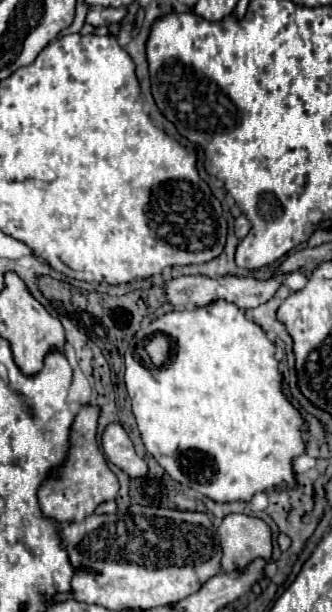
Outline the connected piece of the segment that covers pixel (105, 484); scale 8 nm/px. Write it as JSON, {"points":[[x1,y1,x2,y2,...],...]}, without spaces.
{"points":[[83,405,77,413,71,427,71,449,67,463,59,469,57,477,47,479,39,489,39,503,47,517,53,517,59,523,65,521,81,521,87,515,93,515,95,507,117,497,119,481,115,473,109,469,97,441,97,421,101,409,95,405]]}

